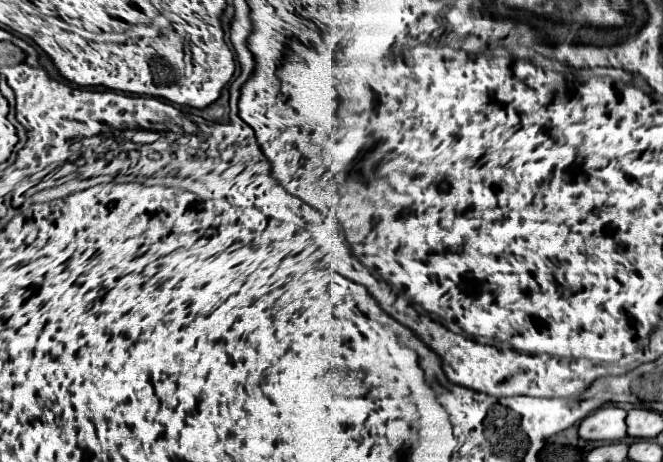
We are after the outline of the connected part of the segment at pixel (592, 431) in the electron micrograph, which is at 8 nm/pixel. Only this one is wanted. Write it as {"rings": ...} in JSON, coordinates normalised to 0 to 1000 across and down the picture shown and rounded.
{"rings":[[[926,877],[905,881],[875,916],[872,937],[890,955],[935,955],[944,946],[944,890]]]}

